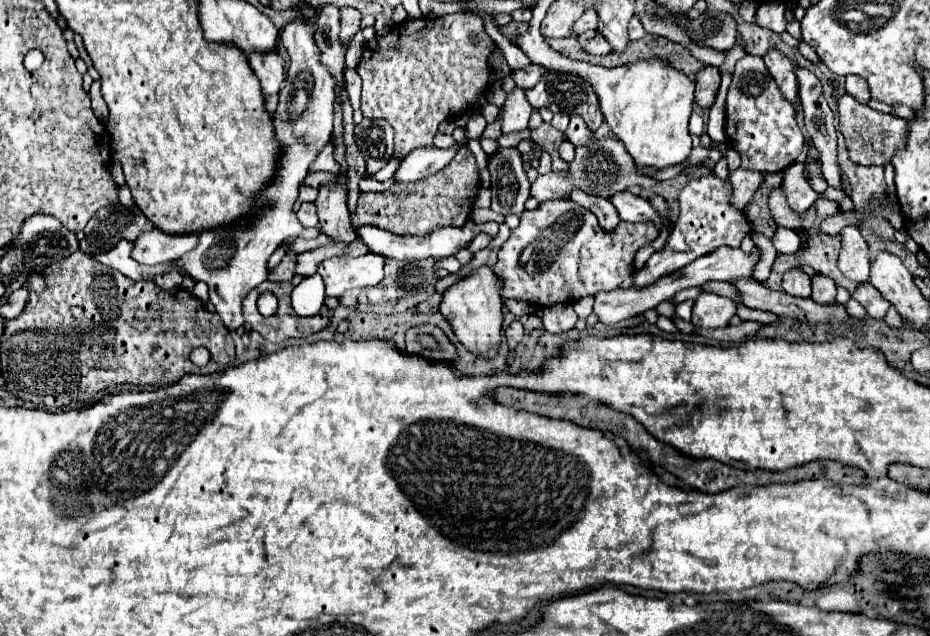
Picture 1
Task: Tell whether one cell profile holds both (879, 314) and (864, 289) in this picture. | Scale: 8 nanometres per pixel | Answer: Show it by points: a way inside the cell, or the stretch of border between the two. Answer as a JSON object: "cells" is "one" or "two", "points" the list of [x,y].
{"cells":"one","points":[[874,300]]}

